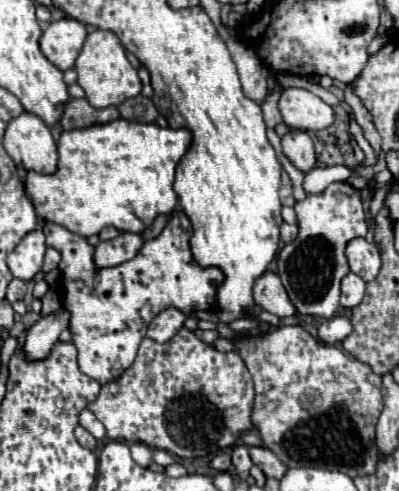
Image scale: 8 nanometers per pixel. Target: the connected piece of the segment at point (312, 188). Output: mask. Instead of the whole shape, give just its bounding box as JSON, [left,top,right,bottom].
[303,165,351,193]

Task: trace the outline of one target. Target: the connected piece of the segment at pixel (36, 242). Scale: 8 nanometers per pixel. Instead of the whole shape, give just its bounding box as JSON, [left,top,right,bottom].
[7,227,47,281]

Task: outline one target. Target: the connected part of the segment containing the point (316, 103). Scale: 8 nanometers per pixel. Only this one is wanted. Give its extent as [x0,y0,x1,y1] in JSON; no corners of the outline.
[277,89,335,131]

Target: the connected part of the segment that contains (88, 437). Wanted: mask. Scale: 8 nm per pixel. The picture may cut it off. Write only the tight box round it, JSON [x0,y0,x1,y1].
[75,425,97,451]

